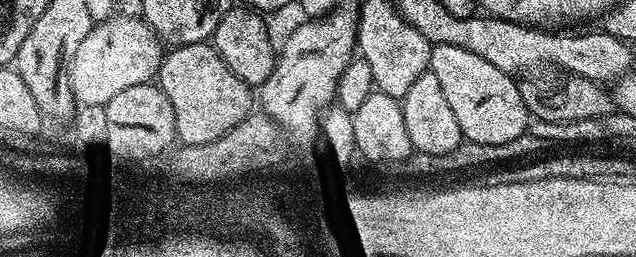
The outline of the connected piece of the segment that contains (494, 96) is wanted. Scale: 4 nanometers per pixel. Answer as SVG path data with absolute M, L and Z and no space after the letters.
M445 42L432 47L430 73L438 76L438 84L442 84L442 92L446 92L446 104L450 104L454 120L458 120L460 133L469 143L502 145L515 143L516 138L523 136L530 121L530 113L513 75L466 48Z

